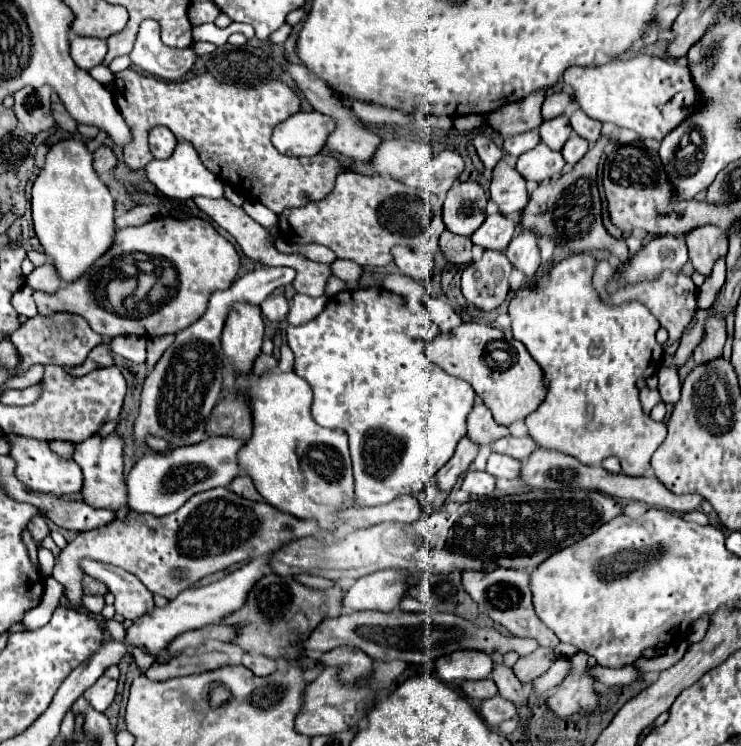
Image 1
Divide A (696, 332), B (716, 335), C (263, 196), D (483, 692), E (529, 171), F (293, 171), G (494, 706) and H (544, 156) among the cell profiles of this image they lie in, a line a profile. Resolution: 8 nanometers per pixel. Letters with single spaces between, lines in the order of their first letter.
A
B
C F
D
E H
G

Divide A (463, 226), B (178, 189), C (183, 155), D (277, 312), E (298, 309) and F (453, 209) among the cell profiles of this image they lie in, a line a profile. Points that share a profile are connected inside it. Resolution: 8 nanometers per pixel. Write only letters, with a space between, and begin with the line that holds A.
A F
B C
D
E

